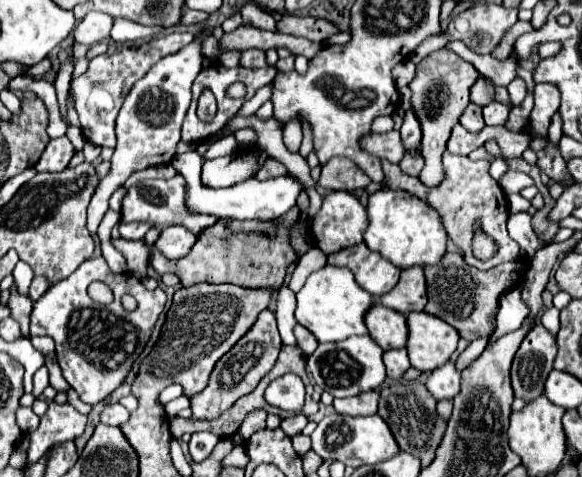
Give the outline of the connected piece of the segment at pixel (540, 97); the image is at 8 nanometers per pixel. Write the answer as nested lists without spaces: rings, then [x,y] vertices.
[[[536,84],[534,88],[534,110],[530,114],[530,122],[536,132],[546,134],[552,114],[560,106],[560,90],[556,84]]]

